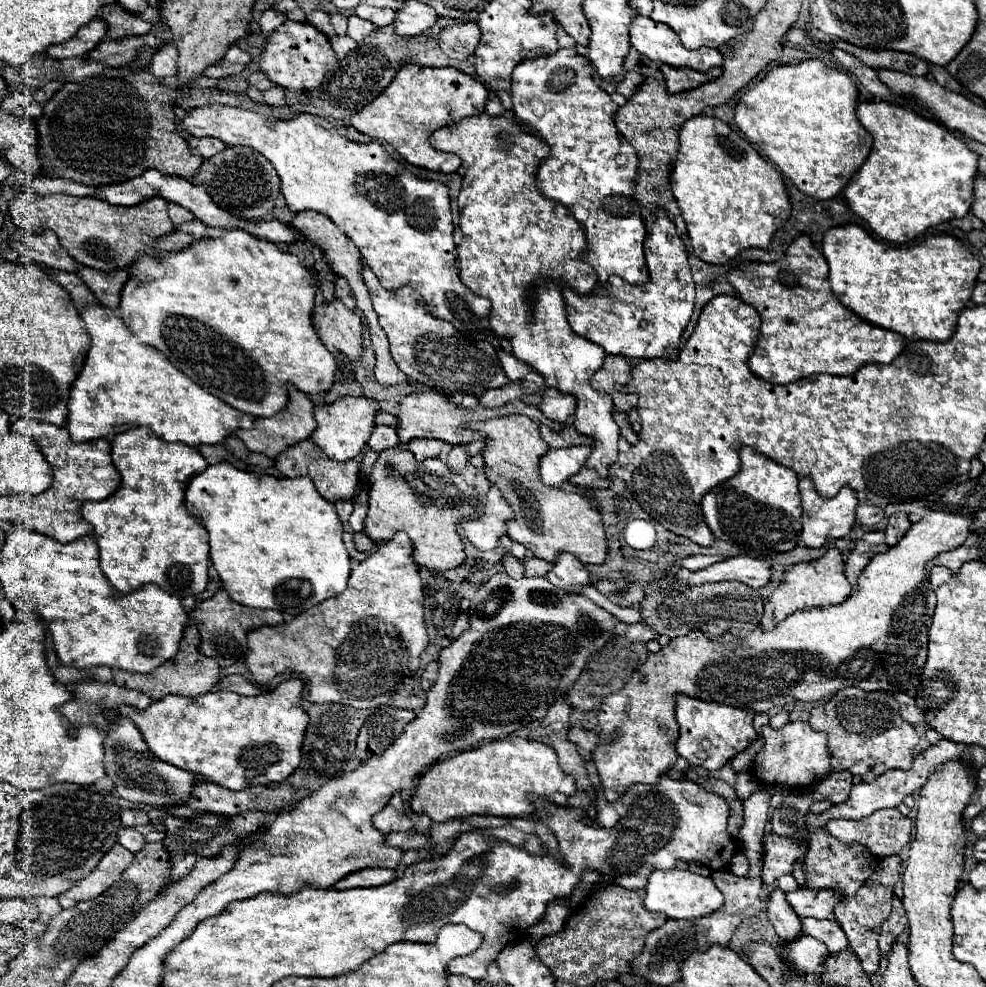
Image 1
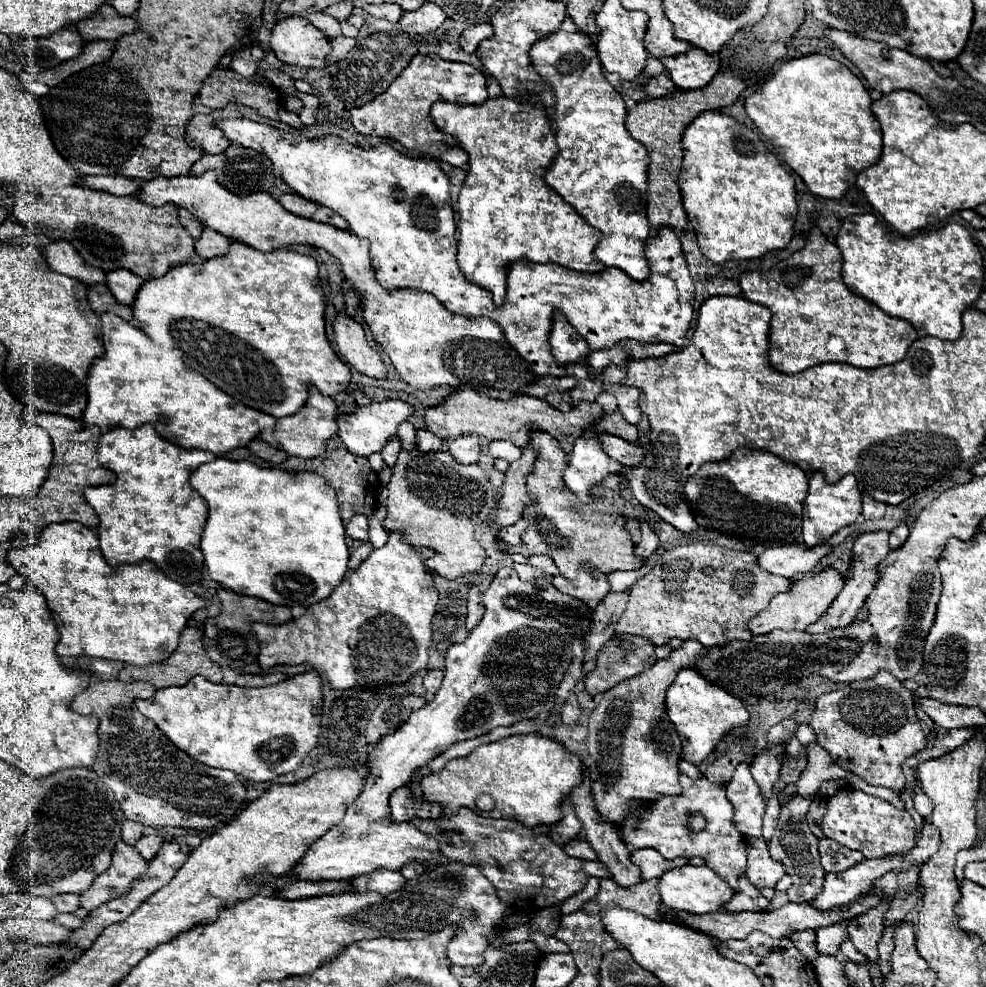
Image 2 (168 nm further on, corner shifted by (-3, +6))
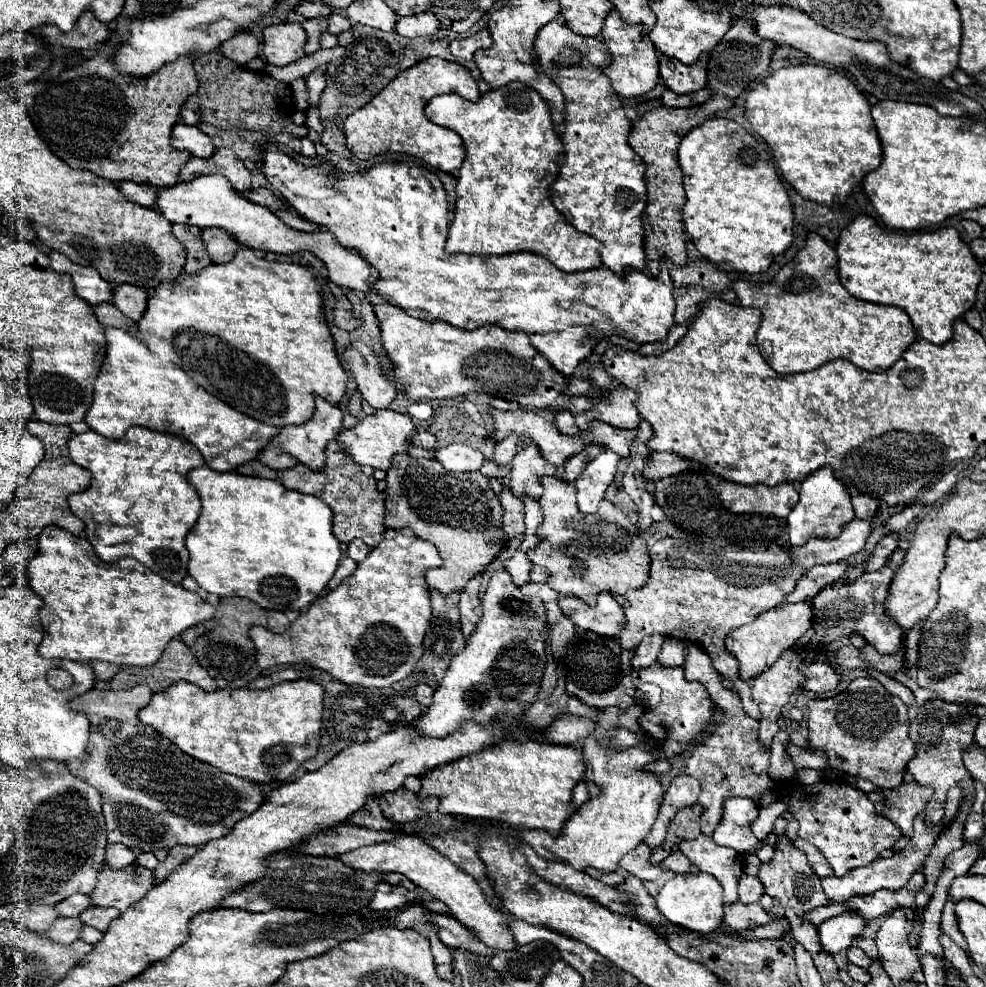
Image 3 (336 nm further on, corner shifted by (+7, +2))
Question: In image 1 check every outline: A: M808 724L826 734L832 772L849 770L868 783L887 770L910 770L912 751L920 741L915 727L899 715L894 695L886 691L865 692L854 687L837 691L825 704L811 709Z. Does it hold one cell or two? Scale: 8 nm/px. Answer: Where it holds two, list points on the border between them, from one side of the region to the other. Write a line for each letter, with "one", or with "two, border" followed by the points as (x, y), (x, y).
A: one

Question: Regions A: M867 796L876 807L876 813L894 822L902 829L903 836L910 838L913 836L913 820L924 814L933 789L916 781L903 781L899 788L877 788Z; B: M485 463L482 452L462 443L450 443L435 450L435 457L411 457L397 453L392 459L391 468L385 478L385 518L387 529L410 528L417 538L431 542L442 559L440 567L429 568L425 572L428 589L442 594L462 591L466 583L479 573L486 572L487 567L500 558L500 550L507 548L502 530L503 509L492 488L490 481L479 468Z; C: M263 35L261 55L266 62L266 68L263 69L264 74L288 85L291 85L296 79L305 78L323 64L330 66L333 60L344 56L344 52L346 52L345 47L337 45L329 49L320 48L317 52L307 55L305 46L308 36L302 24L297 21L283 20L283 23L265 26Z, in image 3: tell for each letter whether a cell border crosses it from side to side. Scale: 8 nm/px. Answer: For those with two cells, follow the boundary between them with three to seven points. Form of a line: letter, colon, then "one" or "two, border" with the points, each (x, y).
A: one
B: two, border (435, 456), (450, 471), (478, 470)
C: two, border (306, 55), (285, 65), (266, 64)

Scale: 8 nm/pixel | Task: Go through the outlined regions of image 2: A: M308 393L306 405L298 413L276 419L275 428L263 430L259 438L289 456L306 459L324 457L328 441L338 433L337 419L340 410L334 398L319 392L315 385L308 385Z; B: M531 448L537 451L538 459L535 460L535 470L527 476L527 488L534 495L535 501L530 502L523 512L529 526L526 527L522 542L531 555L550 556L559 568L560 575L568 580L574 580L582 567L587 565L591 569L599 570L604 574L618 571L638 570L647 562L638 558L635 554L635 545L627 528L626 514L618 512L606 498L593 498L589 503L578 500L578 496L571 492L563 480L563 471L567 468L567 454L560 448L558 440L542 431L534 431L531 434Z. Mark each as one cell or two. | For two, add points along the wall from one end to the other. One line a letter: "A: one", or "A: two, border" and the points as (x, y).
A: one
B: one

